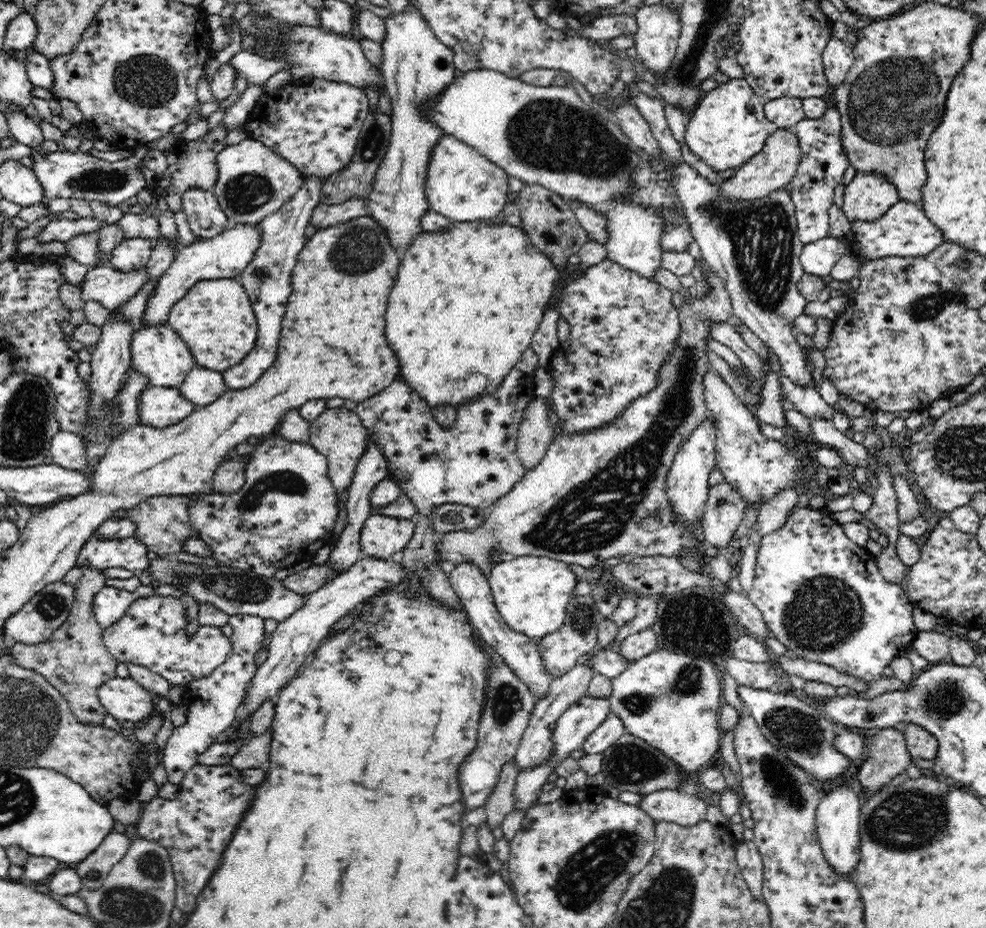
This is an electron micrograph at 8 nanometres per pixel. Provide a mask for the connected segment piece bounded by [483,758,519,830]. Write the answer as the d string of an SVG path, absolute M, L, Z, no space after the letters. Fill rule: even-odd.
M510 759L500 771L500 779L492 794L486 800L483 808L486 811L488 827L494 829L501 826L501 822L514 808L514 786L518 778L519 768L516 759Z

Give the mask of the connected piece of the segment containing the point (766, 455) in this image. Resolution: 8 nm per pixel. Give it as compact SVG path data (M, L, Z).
M715 369L704 374L704 398L709 414L717 429L715 440L716 466L720 467L724 482L736 487L742 499L748 505L765 503L780 489L793 487L801 479L804 467L796 453L782 443L764 437L761 433L761 423L752 410L734 395L730 386L719 376Z

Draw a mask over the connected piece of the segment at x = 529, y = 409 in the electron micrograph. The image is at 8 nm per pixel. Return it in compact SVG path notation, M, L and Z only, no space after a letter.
M536 396L524 410L517 436L517 455L527 470L538 466L557 434L547 417L549 409L548 401Z

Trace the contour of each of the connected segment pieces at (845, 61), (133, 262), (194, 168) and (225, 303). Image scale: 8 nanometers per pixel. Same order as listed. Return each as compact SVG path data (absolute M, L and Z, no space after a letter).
M836 37L828 39L822 56L828 86L836 88L844 82L854 59L853 48L846 45L843 40Z
M125 238L112 252L108 265L121 272L142 270L149 262L152 250L150 239Z
M222 122L216 128L207 132L197 140L178 141L170 150L163 153L166 155L168 166L161 176L156 179L154 191L162 198L165 198L169 210L183 210L182 196L188 188L201 188L202 190L213 190L218 178L218 153L226 148L226 138L229 130L222 127Z
M236 278L198 281L174 304L168 316L172 330L188 345L197 367L224 373L240 364L255 347L257 318L242 283Z

